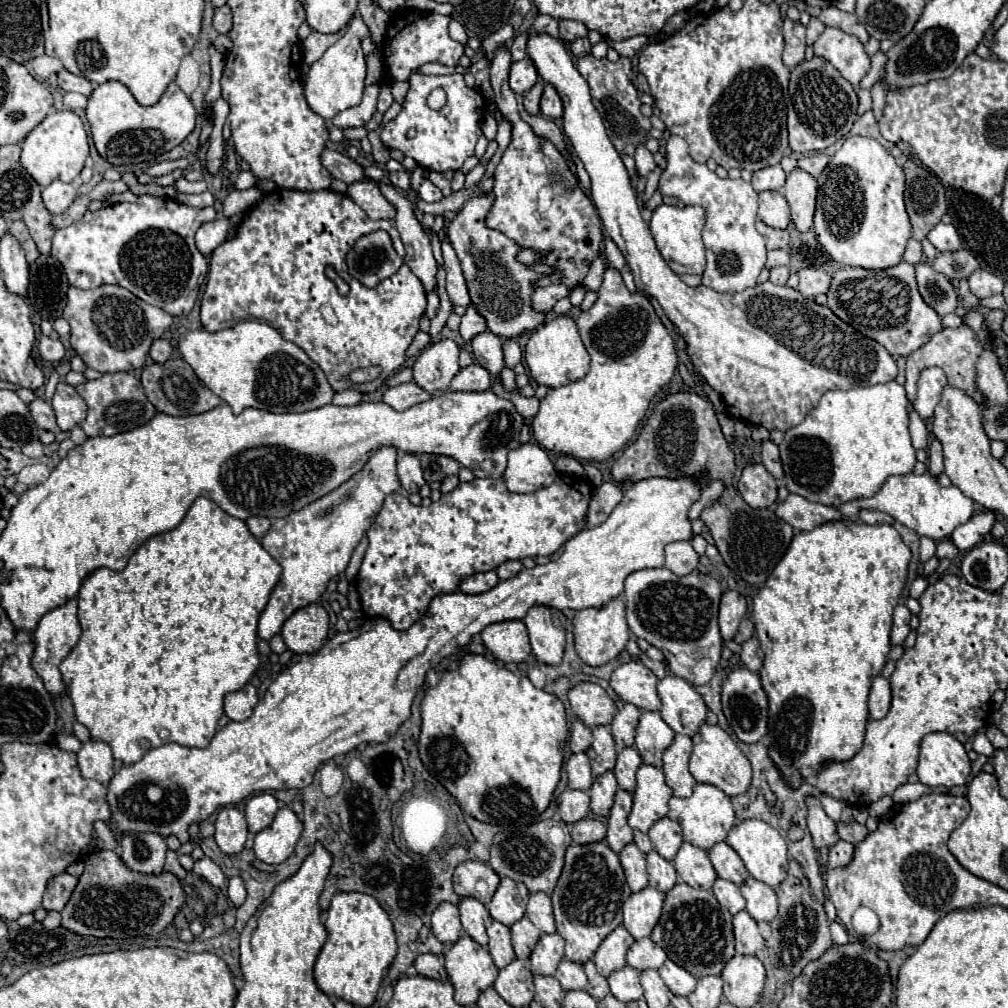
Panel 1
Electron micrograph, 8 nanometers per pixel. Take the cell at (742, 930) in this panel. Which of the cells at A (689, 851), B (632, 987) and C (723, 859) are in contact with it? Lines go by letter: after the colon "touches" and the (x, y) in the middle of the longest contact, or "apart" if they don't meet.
A: apart
B: apart
C: apart

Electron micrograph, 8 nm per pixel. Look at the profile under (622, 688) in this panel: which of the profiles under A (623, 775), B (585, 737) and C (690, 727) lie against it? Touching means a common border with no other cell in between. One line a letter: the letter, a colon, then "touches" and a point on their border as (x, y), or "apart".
A: apart
B: apart
C: touches (658, 695)

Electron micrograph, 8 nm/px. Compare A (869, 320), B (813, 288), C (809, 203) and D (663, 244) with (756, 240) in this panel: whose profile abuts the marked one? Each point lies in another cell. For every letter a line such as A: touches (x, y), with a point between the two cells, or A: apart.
A: apart
B: apart
C: apart
D: touches (701, 233)

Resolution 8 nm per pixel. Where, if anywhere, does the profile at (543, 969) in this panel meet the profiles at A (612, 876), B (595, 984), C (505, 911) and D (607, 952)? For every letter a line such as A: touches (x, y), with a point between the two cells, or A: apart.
A: touches (564, 944)
B: apart
C: apart
D: apart

